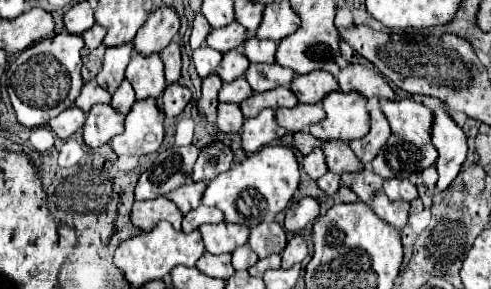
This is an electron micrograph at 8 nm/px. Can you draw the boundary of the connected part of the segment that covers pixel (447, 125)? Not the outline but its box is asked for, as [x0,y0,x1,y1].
[431,107,467,191]

